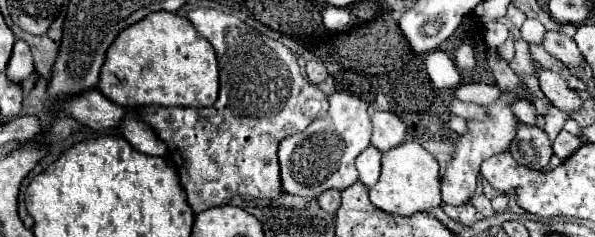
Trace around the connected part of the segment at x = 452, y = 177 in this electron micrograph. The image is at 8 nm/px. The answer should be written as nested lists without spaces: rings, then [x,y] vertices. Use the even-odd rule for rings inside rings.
[[[502,92],[498,102],[484,106],[486,108],[484,120],[468,120],[466,122],[468,124],[466,132],[454,140],[454,156],[446,164],[446,174],[442,180],[442,200],[446,204],[458,206],[458,204],[468,202],[476,190],[476,178],[480,172],[480,164],[496,154],[508,152],[508,148],[516,136],[516,126],[518,126],[518,118],[510,110],[510,104],[516,100],[518,100],[518,96],[514,92]]]

